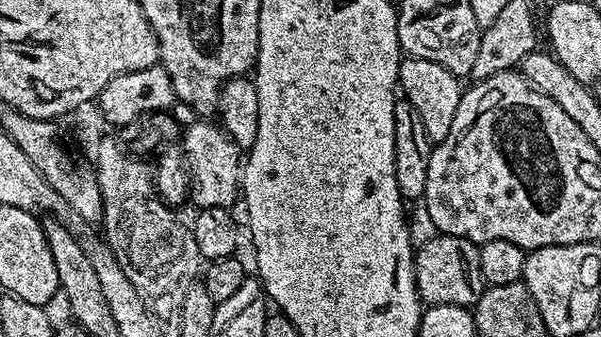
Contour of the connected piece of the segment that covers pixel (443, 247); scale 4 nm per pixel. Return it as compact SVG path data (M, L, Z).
M438 234L436 238L427 240L427 244L416 247L413 263L415 264L415 284L425 306L476 306L479 296L487 287L483 280L483 272L479 268L478 243L460 238Z

